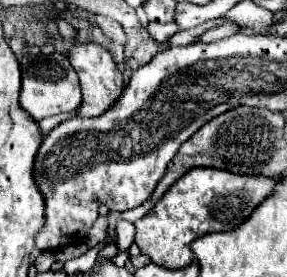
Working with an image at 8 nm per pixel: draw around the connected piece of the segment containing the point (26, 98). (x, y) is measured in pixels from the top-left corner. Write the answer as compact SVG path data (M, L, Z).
M52 53L52 55L24 55L20 57L20 69L22 69L22 89L20 89L20 107L34 119L40 121L50 115L58 113L72 113L80 107L82 95L76 71L68 63L68 57L64 53Z

